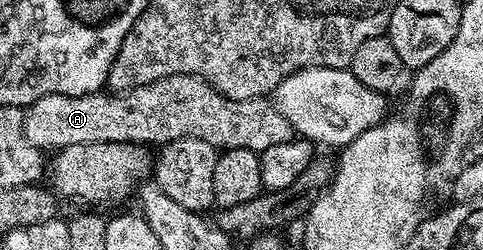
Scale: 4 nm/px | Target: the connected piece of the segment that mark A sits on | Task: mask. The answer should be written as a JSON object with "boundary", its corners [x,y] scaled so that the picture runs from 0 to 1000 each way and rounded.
{"boundary":[[[360,312],[331,316],[327,332],[292,340],[271,364],[253,372],[199,372],[193,380],[95,380],[54,432],[48,464],[48,528],[60,568],[72,588],[112,612],[124,588],[143,580],[193,580],[195,572],[294,572],[298,580],[329,580],[356,572],[362,556],[422,556],[435,572],[451,568],[464,592],[507,588],[528,580],[542,548],[545,508],[553,476],[520,428],[511,460],[503,448],[505,416],[484,396],[464,396],[462,376],[443,348],[418,324],[379,324],[371,348],[371,380],[362,380]]]}

